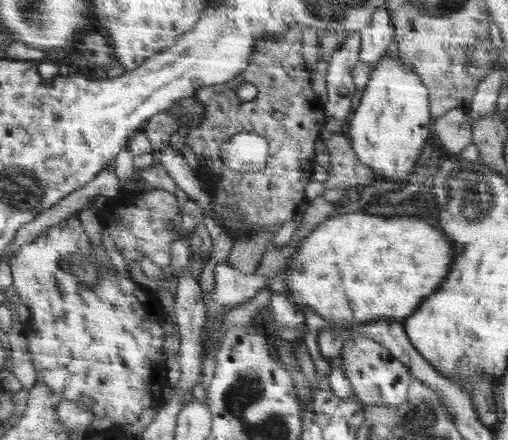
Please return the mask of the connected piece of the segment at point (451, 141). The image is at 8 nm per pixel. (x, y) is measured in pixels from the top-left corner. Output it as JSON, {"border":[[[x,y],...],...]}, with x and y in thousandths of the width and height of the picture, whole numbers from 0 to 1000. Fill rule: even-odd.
{"border":[[[882,250],[874,264],[854,273],[854,309],[882,350],[902,355],[913,336],[929,327],[929,273],[917,264],[917,250]]]}

